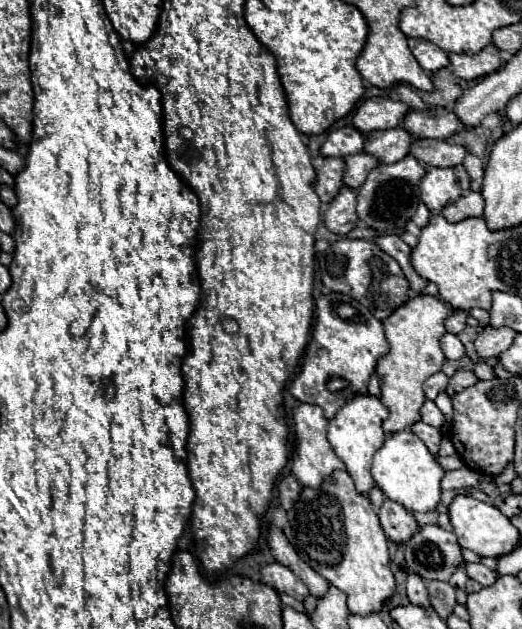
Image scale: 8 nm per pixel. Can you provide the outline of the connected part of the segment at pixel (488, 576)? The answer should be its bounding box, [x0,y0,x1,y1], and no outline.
[466,564,496,586]

